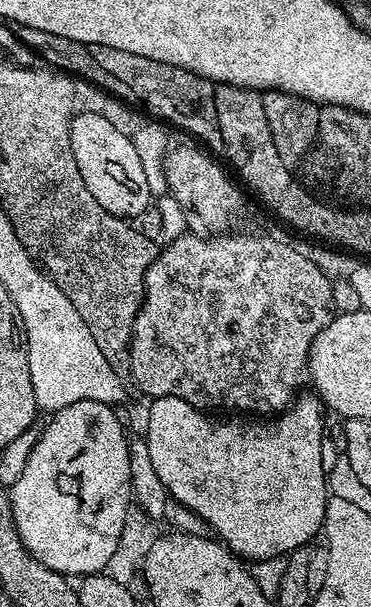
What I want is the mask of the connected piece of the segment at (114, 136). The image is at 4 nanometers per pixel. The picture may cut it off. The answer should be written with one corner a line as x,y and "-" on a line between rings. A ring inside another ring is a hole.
79,113
70,123
70,138
84,187
92,191
104,211
123,219
138,219
151,208
152,196
144,175
142,155
129,136
116,130
100,115

